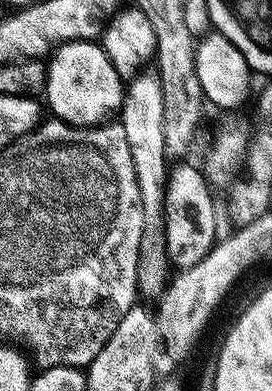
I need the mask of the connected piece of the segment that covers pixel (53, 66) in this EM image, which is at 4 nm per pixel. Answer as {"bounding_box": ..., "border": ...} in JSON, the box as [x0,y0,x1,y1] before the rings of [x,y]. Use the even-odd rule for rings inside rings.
{"bounding_box":[44,40,124,128],"border":[[[77,40],[71,44],[62,44],[54,49],[46,64],[46,91],[44,104],[50,107],[51,117],[63,120],[77,128],[101,126],[119,111],[124,93],[124,77],[118,73],[116,66],[108,58],[101,43],[92,40]]]}

